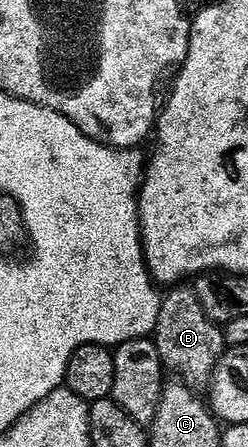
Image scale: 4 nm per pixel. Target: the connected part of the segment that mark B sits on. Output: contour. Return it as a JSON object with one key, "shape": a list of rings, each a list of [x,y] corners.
{"shape":[[[172,286],[168,290],[171,292],[164,297],[159,307],[159,316],[153,319],[153,338],[164,364],[176,363],[183,371],[207,373],[224,353],[223,333],[220,324],[214,323],[205,313],[194,286],[181,286]]]}

